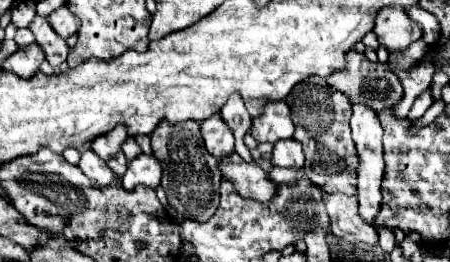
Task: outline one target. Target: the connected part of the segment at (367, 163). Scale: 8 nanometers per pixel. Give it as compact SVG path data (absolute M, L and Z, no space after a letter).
M353 104L353 116L351 116L351 130L353 130L353 140L359 148L359 184L357 184L357 198L359 198L359 216L375 226L375 216L381 210L381 180L383 180L383 170L385 170L385 160L383 160L383 128L379 122L379 116L375 110L371 110L365 104Z

